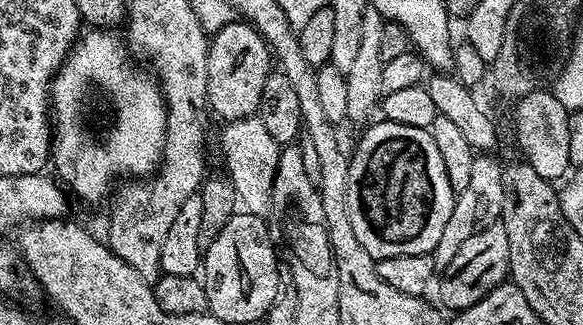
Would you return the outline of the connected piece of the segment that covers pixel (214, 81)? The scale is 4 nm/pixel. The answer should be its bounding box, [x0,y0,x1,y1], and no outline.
[207,20,274,123]

